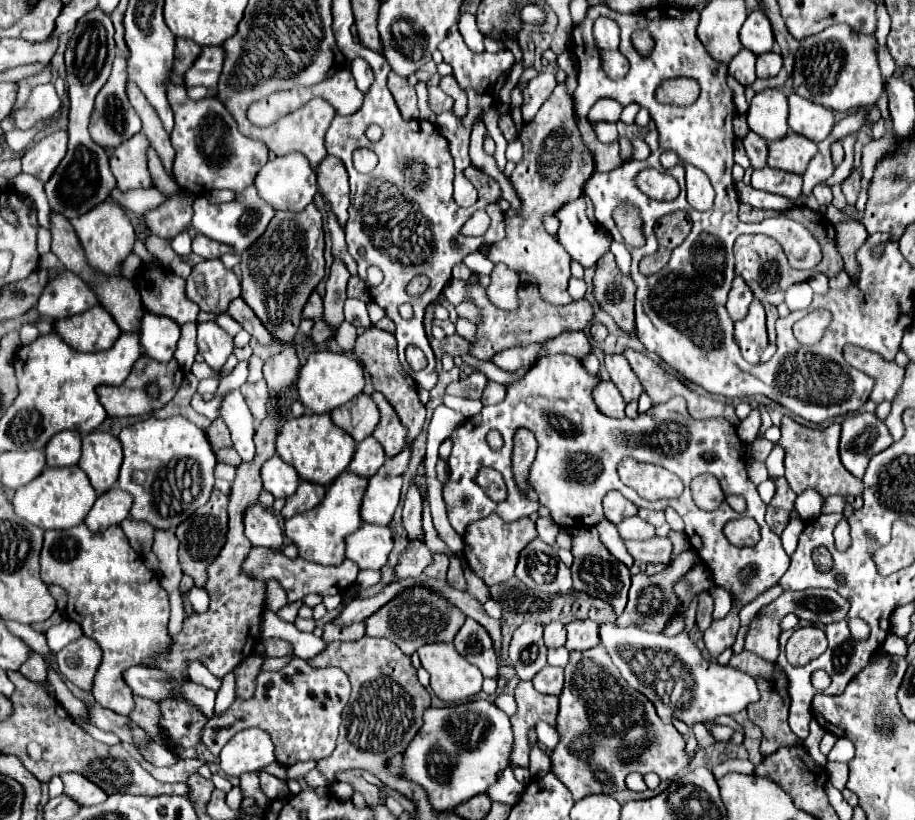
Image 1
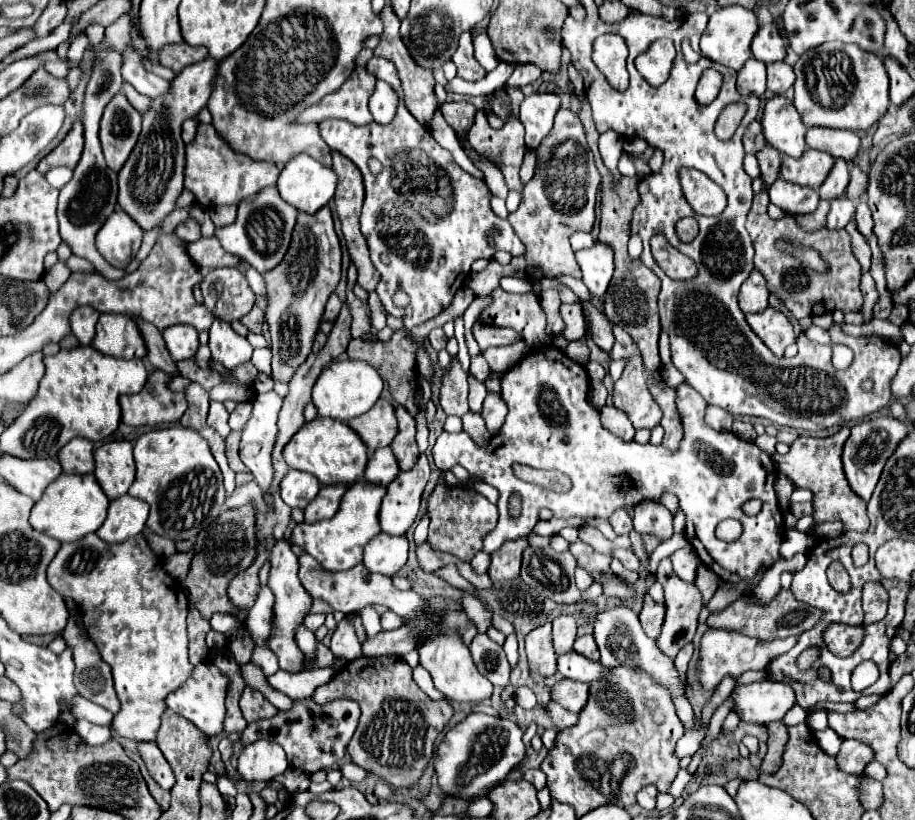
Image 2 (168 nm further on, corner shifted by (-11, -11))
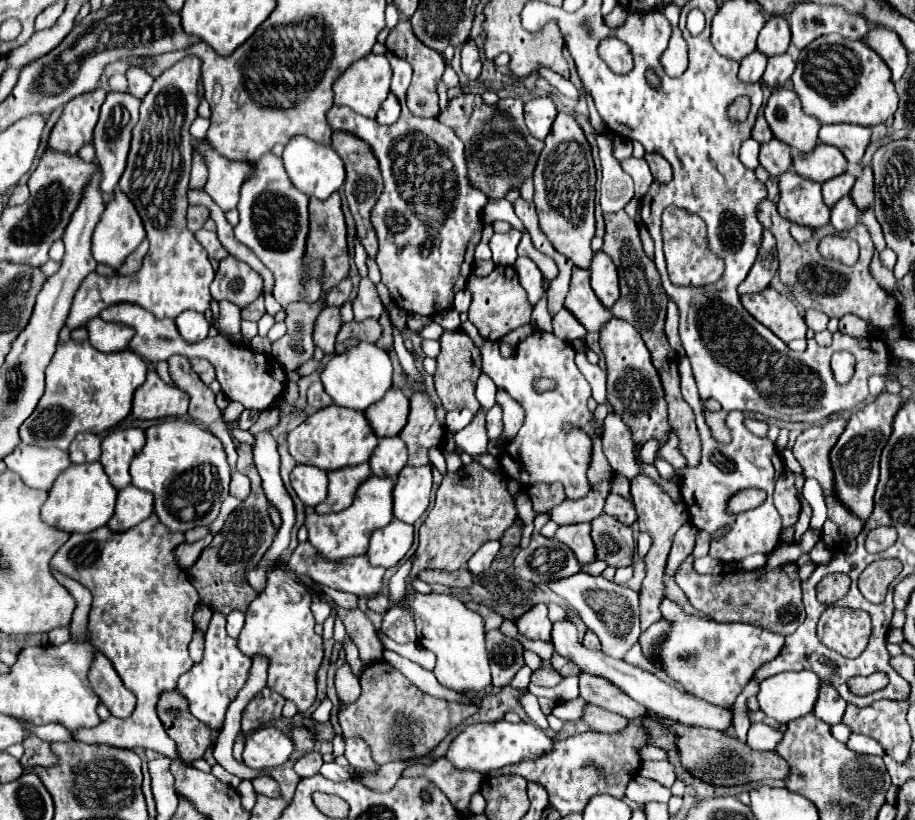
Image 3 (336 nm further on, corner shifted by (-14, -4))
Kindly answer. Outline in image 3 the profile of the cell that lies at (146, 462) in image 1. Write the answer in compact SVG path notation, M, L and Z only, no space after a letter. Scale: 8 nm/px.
M168 420L146 430L146 446L130 464L132 484L154 494L154 512L172 532L210 526L228 498L230 466L222 442L196 422Z

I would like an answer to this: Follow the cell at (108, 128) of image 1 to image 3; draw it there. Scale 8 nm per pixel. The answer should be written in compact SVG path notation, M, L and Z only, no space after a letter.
M108 92L106 102L100 108L100 120L94 128L94 148L96 148L96 160L100 166L100 192L112 194L122 172L126 166L126 156L130 150L130 140L132 140L132 130L138 122L138 106L140 100L130 96L128 92Z

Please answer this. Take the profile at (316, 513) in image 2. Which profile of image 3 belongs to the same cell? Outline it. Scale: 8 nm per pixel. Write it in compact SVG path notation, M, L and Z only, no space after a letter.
M360 464L360 466L348 466L340 470L328 472L330 486L328 486L328 498L316 506L318 514L330 514L330 512L340 512L348 508L354 500L356 488L370 478L370 466Z

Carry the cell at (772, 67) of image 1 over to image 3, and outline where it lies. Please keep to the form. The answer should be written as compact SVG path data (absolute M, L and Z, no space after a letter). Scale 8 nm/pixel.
M788 54L772 56L772 58L768 58L768 66L766 66L766 72L764 72L762 80L770 88L780 88L780 86L784 86L790 80L794 68L796 68L796 64L794 64L794 60Z

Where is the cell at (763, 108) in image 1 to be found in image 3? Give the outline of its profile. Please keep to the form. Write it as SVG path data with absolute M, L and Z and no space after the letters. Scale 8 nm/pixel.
M774 88L764 108L766 122L780 142L798 152L812 152L818 144L820 122L810 114L804 114L800 98L794 90Z

